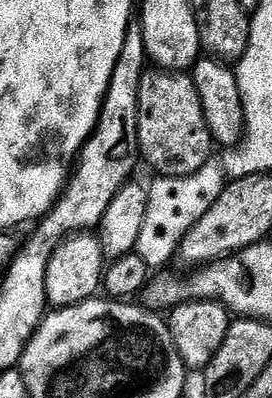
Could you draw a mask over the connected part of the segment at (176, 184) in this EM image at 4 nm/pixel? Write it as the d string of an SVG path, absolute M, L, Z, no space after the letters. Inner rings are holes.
M209 161L202 170L188 176L160 176L149 185L146 219L136 243L136 251L150 268L164 265L177 255L186 233L201 220L226 186L223 167Z

